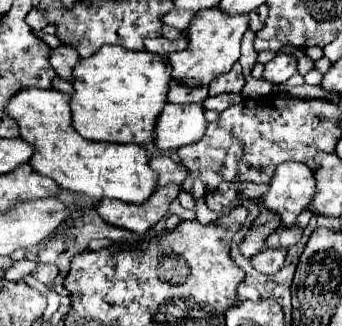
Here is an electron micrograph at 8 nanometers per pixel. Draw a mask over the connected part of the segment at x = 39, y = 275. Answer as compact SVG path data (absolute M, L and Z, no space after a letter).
M38 264L34 270L32 270L32 276L36 280L40 280L42 284L50 284L56 276L58 276L58 268L54 264Z

